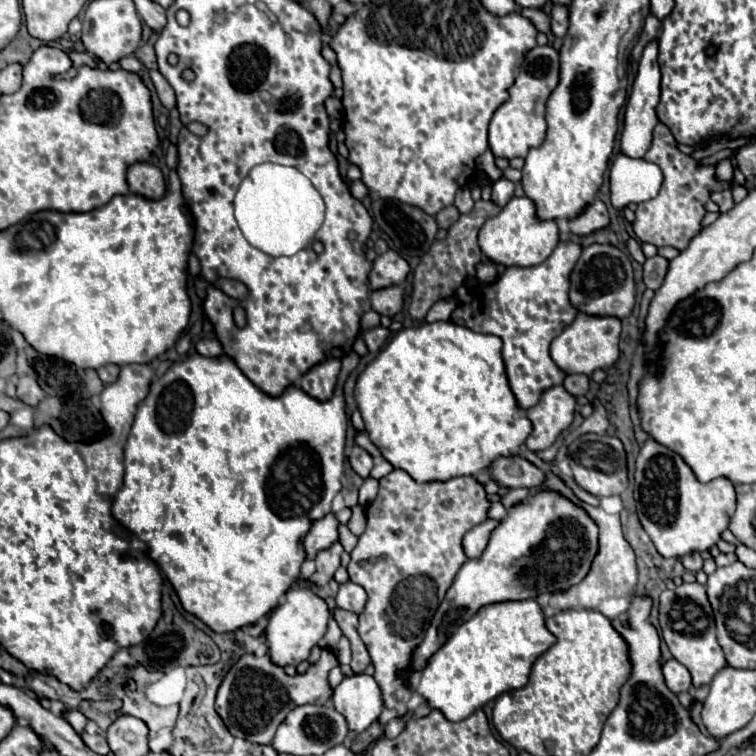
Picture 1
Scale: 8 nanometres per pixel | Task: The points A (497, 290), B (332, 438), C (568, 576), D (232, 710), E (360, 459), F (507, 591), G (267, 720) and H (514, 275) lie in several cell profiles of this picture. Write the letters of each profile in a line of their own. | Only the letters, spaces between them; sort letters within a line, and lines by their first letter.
A H
B
C F
D G
E

